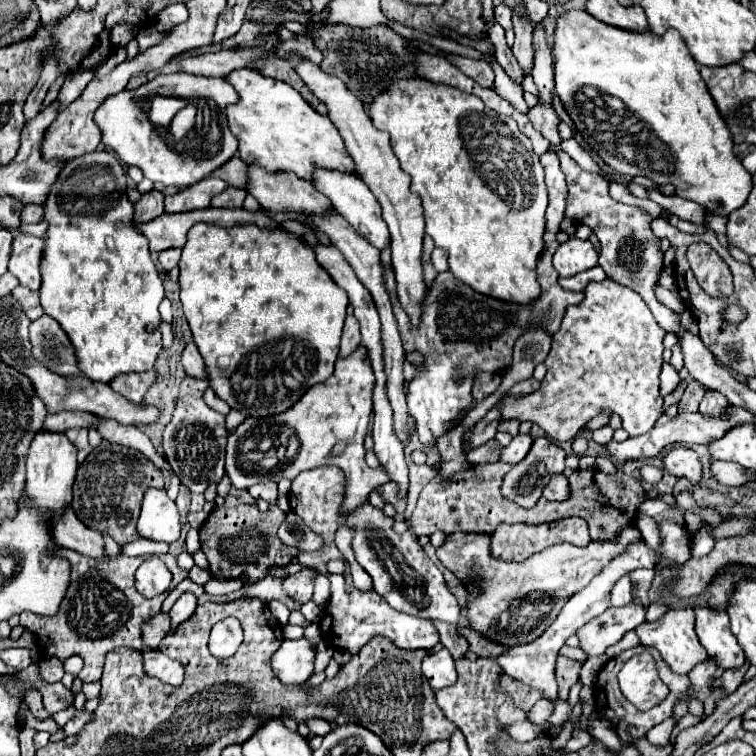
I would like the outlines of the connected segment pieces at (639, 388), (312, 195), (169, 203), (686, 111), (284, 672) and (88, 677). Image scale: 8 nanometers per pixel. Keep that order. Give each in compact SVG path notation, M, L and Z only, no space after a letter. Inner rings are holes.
M609 279L589 283L585 299L567 309L561 329L553 335L553 347L545 359L547 375L541 381L541 389L523 399L505 399L503 419L531 421L539 425L547 437L555 441L571 441L593 417L597 417L603 409L609 409L623 419L623 429L629 435L647 433L663 415L663 399L659 397L663 337L665 331L657 325L641 295L627 287L619 287Z
M249 167L249 185L247 191L259 201L259 205L265 211L273 213L305 213L305 215L321 215L321 211L331 211L333 205L329 203L329 197L319 193L309 181L297 179L291 173L267 173L263 167Z
M207 177L201 183L187 187L171 197L165 197L165 211L179 213L179 211L193 211L209 207L209 201L219 195L227 185L217 177Z
M569 11L557 19L553 57L557 95L585 143L613 171L629 177L645 175L655 183L671 183L677 197L695 201L707 213L729 215L745 205L753 189L751 173L735 155L731 131L721 119L697 63L677 31L669 29L663 37L651 31L639 35L605 25L587 11ZM581 87L597 87L597 91L581 91Z
M301 637L297 641L285 639L279 651L273 655L271 665L279 681L287 685L299 685L313 675L313 661L315 649L307 637Z
M61 549L59 553L71 563L71 587L67 589L59 613L53 617L21 613L21 627L39 637L43 655L55 655L61 661L79 655L83 659L81 681L95 683L101 681L107 651L117 645L141 647L141 625L161 611L161 603L169 593L165 591L163 595L147 599L135 589L135 569L139 567L137 557L119 555L95 561L71 549Z

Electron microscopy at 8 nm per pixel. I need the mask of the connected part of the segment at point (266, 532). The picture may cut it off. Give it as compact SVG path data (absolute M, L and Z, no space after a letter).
M257 505L215 507L199 529L201 551L211 563L211 575L219 581L243 579L245 575L245 583L257 583L265 577L269 567L289 565L299 551L295 547L285 547L285 543L277 537L277 529L283 521L285 513L277 505L269 505L265 513L259 511Z

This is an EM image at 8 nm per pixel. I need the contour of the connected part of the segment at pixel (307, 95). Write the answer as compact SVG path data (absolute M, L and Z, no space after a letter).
M301 85L301 95L303 95L303 99L317 111L317 113L321 113L321 115L327 115L327 107L325 107L325 103L321 103L311 91L309 91L309 87L307 85Z

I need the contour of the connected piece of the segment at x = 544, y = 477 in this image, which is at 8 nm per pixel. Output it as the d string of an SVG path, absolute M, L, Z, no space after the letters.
M547 437L533 441L529 455L517 463L505 477L501 485L501 495L523 509L533 509L545 489L545 483L565 469L565 451L549 443Z

